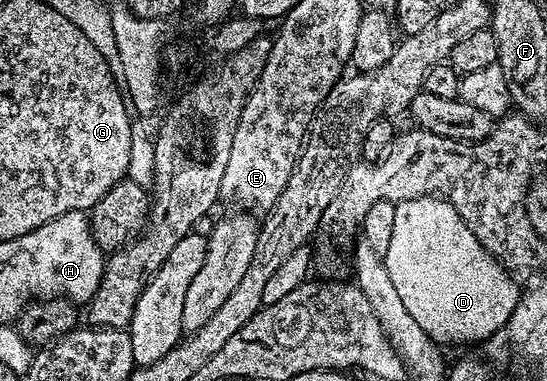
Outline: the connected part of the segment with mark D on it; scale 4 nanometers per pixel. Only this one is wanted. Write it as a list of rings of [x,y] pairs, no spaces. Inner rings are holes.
[[[423,196],[413,200],[402,200],[396,204],[394,210],[394,235],[390,238],[390,246],[383,253],[383,258],[386,270],[389,271],[390,279],[394,282],[394,287],[398,290],[403,305],[409,310],[411,317],[441,346],[447,346],[447,344],[472,344],[475,340],[491,341],[498,330],[506,327],[508,319],[514,314],[522,295],[522,288],[519,288],[512,281],[513,273],[505,268],[495,256],[492,256],[491,253],[484,249],[482,242],[473,234],[470,226],[466,224],[452,203],[449,200],[441,200],[438,196]]]

